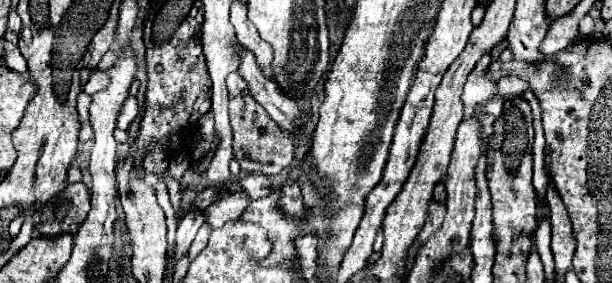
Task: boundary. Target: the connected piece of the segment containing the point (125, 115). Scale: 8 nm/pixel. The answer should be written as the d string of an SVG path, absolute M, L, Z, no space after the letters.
M129 96L125 102L123 102L123 108L117 116L117 128L121 130L127 130L127 126L131 124L131 120L137 116L137 98L135 96Z

